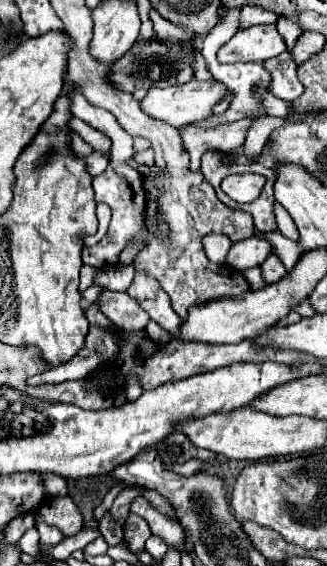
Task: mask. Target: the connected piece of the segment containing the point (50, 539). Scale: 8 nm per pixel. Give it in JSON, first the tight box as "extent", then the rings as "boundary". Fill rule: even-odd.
{"extent":[37,521,63,545],"boundary":[[[37,521],[37,529],[39,529],[41,541],[45,545],[55,545],[55,543],[59,543],[63,539],[63,533],[57,531],[57,527],[51,527],[51,525],[43,523],[43,521]]]}

